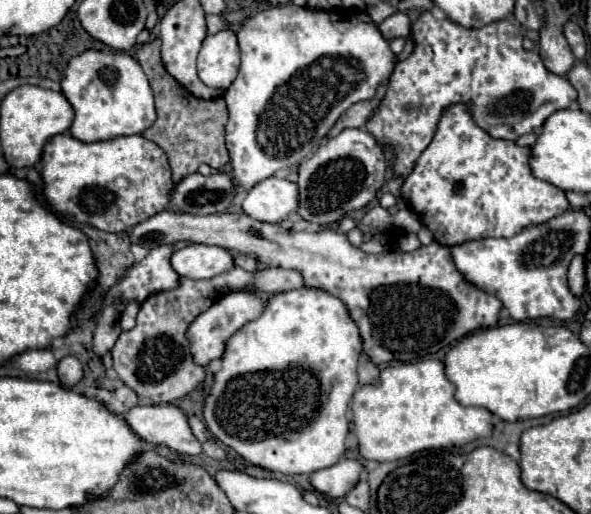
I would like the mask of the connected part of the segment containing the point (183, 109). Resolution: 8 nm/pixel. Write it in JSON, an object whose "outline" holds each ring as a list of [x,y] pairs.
{"outline":[[[153,39],[139,47],[137,61],[143,67],[151,89],[155,91],[155,109],[157,119],[155,123],[143,131],[143,137],[157,143],[171,165],[173,181],[181,181],[181,177],[195,173],[201,163],[211,165],[213,169],[221,169],[229,163],[229,155],[225,149],[225,123],[227,123],[227,107],[223,97],[215,99],[199,99],[191,95],[183,85],[179,85],[163,67],[159,55],[159,39]]]}

